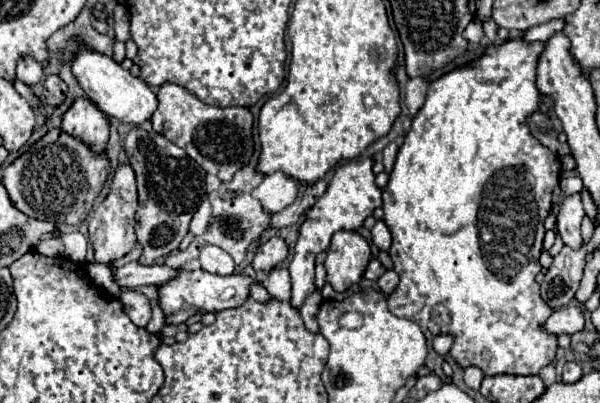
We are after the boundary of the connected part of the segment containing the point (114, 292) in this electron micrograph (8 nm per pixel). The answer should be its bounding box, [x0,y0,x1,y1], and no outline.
[85,262,121,296]

